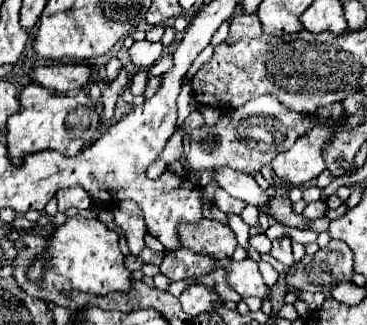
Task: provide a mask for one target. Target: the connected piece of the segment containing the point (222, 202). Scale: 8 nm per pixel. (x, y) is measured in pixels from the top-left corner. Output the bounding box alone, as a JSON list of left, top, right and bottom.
[214,188,242,215]

